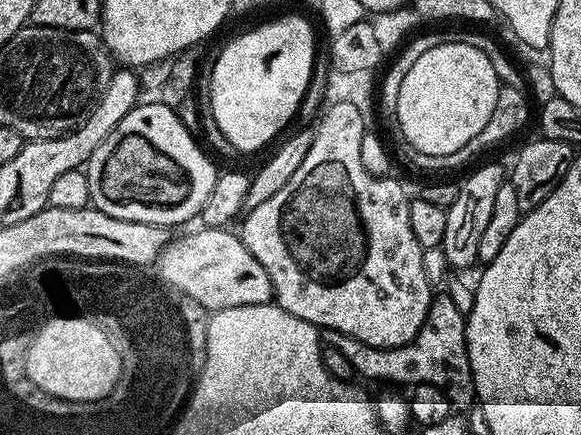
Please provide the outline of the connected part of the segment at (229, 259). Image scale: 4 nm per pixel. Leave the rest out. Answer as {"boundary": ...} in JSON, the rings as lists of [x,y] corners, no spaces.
{"boundary":[[[200,228],[197,234],[188,234],[185,238],[169,241],[160,253],[158,267],[160,266],[161,283],[167,284],[171,289],[193,297],[198,303],[205,306],[209,312],[225,310],[226,308],[264,308],[273,301],[270,276],[258,260],[246,248],[243,237],[239,233],[231,234],[228,228]]]}

